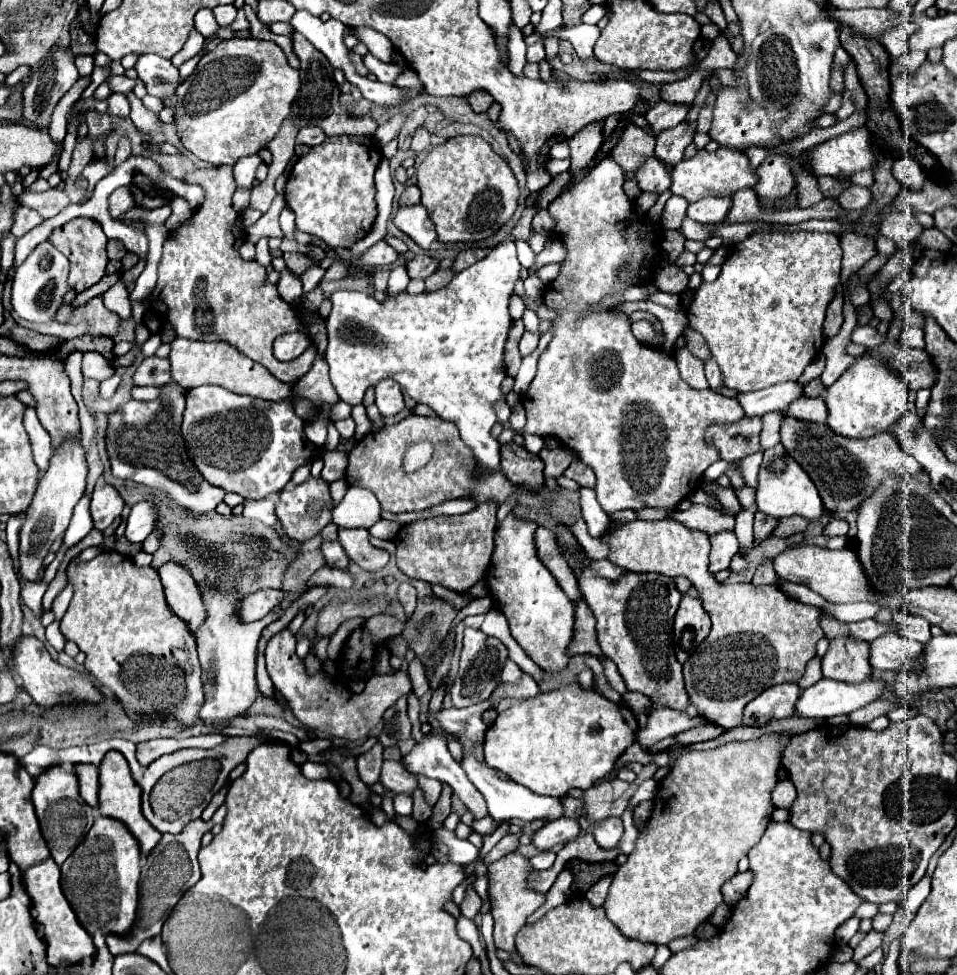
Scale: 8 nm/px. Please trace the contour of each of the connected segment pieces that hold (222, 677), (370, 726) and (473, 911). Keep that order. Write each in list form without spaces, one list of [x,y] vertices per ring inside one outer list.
[[[211,589],[203,597],[203,603],[207,609],[207,619],[197,631],[197,647],[199,647],[199,661],[203,667],[203,689],[205,689],[201,721],[219,731],[223,723],[243,717],[257,697],[255,649],[261,631],[265,629],[265,625],[278,618],[278,612],[271,612],[255,623],[241,623],[235,613],[235,607],[239,605],[235,595],[217,593],[215,589]]]
[[[287,627],[269,639],[265,647],[265,659],[267,659],[267,673],[275,689],[287,699],[293,715],[305,727],[319,729],[331,737],[341,737],[345,741],[365,739],[379,725],[379,721],[383,719],[383,713],[391,705],[395,705],[395,701],[401,695],[411,693],[411,679],[403,671],[393,675],[373,673],[367,679],[367,687],[363,693],[351,693],[339,683],[329,683],[321,673],[315,673],[313,677],[309,677],[305,673],[303,661],[295,655],[295,637]]]
[[[467,887],[465,899],[463,899],[463,903],[459,905],[459,909],[461,909],[461,915],[467,917],[467,919],[475,919],[475,915],[479,913],[479,909],[481,909],[481,899],[479,899],[479,895],[473,891],[473,887]]]

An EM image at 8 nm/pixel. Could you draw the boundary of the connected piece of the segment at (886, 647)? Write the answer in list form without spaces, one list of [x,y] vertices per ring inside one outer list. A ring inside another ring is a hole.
[[[885,633],[869,643],[869,663],[875,669],[901,669],[903,663],[919,659],[923,645],[899,633]]]

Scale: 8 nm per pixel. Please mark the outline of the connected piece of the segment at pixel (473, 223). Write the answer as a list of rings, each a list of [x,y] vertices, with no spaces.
[[[475,135],[451,137],[447,143],[433,147],[417,167],[417,187],[423,189],[421,205],[427,209],[441,243],[475,243],[495,235],[515,213],[519,199],[519,185],[507,161],[497,155],[485,139]]]

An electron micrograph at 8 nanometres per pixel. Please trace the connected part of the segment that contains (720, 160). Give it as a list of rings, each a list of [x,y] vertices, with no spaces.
[[[719,147],[715,151],[697,151],[691,159],[683,159],[671,171],[671,193],[685,197],[689,203],[703,199],[705,195],[715,197],[733,197],[741,189],[753,189],[759,181],[757,169],[751,169],[749,157],[745,151],[733,151]]]

